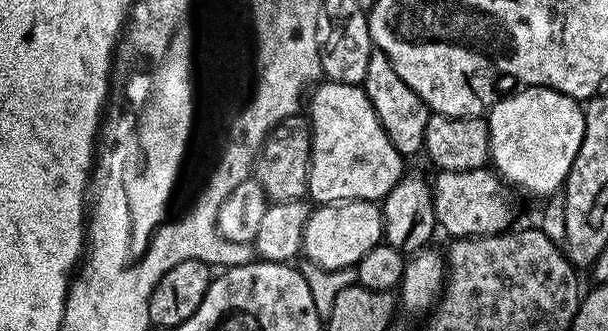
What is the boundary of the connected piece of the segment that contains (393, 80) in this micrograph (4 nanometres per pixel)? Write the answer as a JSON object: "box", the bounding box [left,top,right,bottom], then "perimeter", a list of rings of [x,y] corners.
{"box":[364,50,432,158],"perimeter":[[[375,50],[368,58],[364,87],[376,110],[376,118],[380,118],[392,146],[396,146],[404,158],[410,158],[417,152],[419,155],[426,146],[426,127],[432,115],[430,107],[423,102],[420,94],[416,94],[416,90],[412,90],[412,86],[408,86],[408,82],[404,82],[404,78],[400,78],[400,74],[396,74],[394,63],[384,53]]]}

